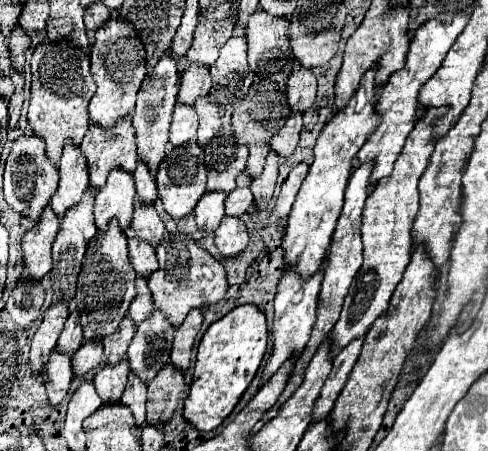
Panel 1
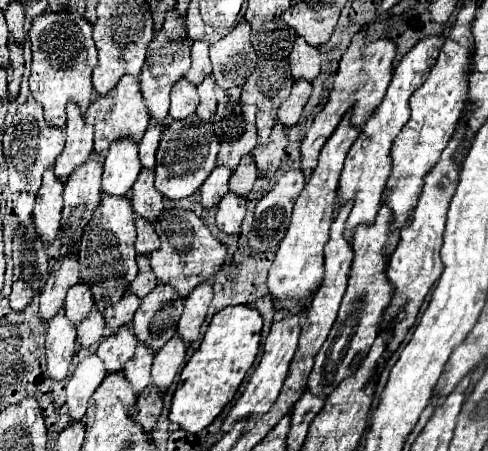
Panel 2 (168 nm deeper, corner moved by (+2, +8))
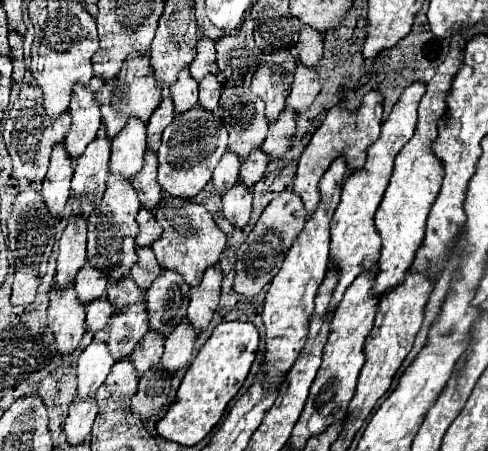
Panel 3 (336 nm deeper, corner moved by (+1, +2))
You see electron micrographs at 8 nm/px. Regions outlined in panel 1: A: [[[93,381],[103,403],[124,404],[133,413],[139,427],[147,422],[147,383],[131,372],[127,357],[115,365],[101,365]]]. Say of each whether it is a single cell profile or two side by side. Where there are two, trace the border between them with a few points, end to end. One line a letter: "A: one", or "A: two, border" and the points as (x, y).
A: two, border (131, 372), (127, 376), (125, 388), (121, 393), (119, 402)

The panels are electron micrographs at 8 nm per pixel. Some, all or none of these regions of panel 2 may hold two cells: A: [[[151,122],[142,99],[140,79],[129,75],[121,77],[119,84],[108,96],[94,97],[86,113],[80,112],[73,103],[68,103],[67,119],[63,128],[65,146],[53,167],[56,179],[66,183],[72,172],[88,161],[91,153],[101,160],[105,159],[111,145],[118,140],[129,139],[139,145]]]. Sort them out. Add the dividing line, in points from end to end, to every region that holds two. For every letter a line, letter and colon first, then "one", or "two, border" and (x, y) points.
A: two, border (83, 113), (84, 121), (93, 131), (93, 152)

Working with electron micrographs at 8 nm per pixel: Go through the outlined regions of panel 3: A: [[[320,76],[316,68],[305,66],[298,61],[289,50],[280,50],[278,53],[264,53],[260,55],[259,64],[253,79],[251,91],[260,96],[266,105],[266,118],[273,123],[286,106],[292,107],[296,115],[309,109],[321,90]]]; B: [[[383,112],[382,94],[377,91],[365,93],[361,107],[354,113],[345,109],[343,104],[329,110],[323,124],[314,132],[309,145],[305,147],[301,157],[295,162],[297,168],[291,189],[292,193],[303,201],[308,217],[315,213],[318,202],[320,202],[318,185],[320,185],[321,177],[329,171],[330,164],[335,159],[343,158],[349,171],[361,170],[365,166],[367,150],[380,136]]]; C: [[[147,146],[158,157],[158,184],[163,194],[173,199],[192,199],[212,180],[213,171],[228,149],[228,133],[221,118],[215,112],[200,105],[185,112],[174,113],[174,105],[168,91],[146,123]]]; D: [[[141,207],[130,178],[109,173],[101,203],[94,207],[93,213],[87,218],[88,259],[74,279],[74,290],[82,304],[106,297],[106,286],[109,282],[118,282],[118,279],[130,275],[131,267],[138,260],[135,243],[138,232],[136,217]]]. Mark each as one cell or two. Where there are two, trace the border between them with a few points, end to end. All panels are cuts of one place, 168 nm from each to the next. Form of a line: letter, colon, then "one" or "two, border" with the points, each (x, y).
A: two, border (298, 61), (295, 64), (289, 92), (285, 99), (286, 105)
B: one
C: two, border (175, 114), (170, 124), (162, 132), (160, 145), (156, 152)
D: two, border (88, 258), (99, 270), (109, 281)

